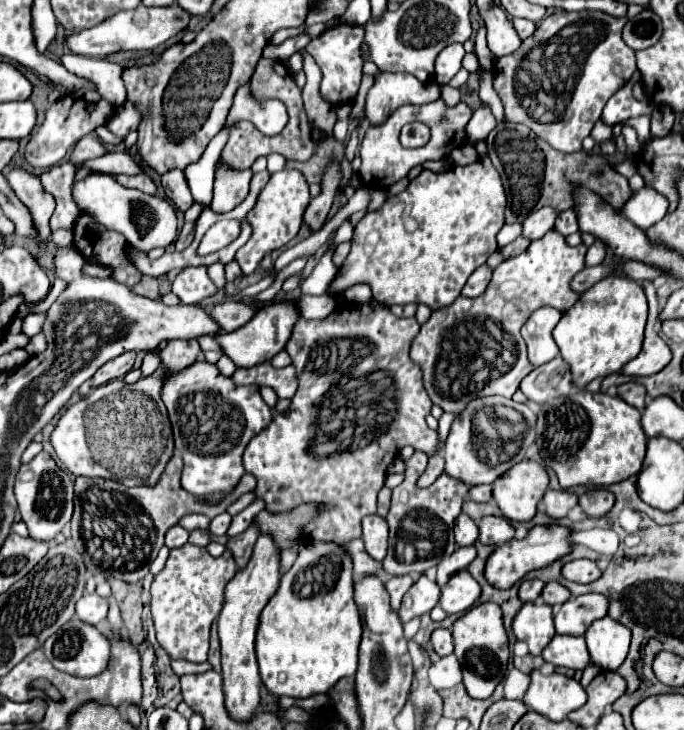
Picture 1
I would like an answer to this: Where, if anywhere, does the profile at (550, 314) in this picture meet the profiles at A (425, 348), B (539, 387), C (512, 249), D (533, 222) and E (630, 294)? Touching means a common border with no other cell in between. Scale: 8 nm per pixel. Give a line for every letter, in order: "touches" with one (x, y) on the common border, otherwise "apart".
A: touches (525, 322)
B: touches (547, 361)
C: apart
D: apart
E: touches (552, 333)

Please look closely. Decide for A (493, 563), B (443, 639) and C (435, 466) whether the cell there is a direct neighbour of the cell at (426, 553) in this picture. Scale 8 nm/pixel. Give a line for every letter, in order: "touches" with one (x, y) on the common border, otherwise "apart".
A: apart
B: apart
C: touches (423, 472)

